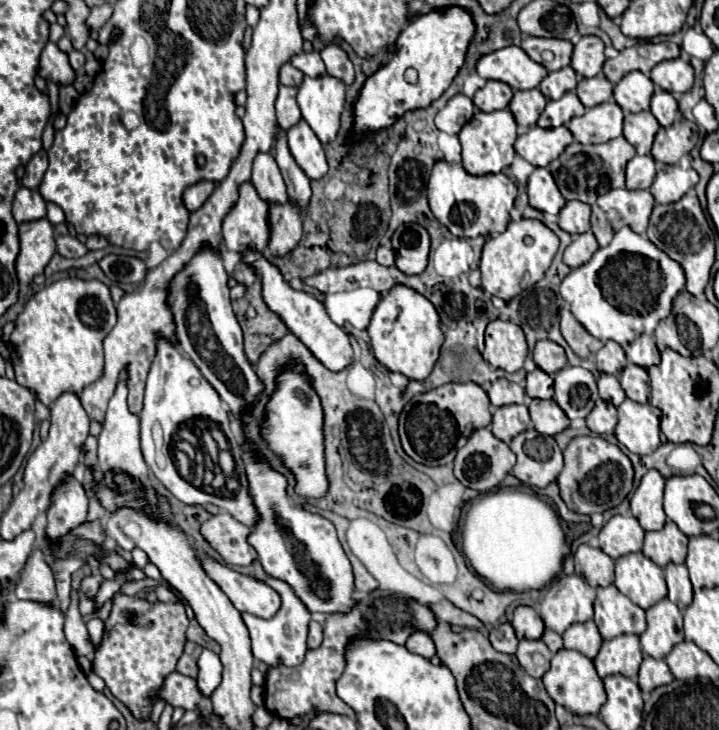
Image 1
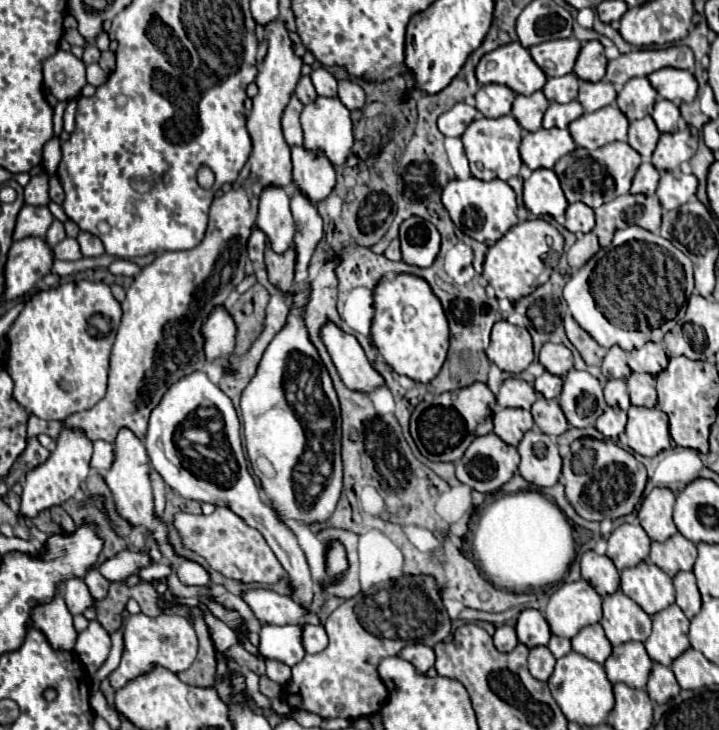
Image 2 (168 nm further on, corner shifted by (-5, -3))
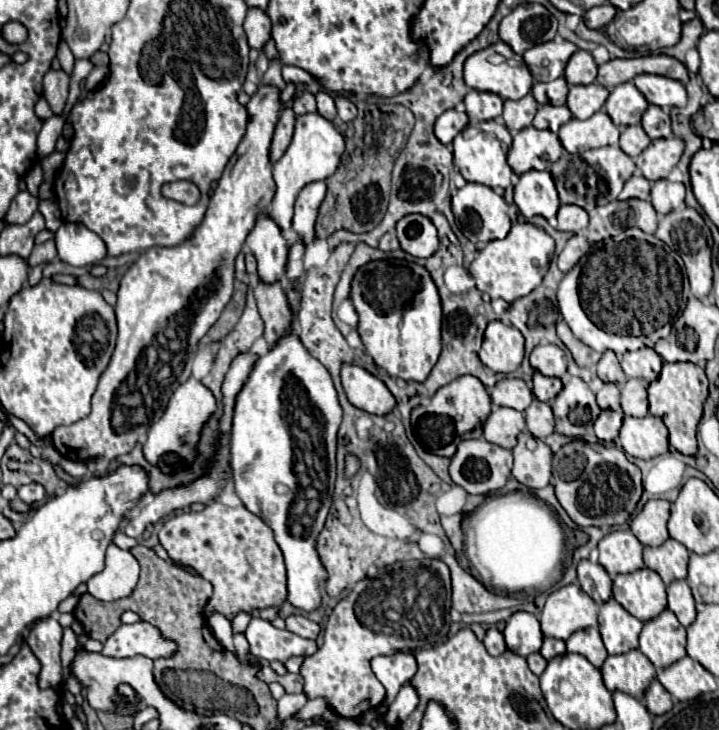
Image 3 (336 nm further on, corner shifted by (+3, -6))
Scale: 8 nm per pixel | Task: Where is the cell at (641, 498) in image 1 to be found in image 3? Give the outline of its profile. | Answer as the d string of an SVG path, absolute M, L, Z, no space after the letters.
M648 500L644 508L636 514L630 522L632 534L644 546L660 546L666 538L666 522L670 516L670 502L668 500Z

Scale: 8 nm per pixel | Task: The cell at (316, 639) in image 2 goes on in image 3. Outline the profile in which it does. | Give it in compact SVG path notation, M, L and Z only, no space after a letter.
M252 618L244 636L250 644L250 654L268 662L284 662L292 656L310 656L318 650L316 640L302 638L288 630L278 630L262 618Z

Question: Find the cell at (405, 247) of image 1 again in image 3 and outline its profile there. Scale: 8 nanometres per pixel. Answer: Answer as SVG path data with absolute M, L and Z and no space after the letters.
M408 214L396 224L400 248L414 258L430 258L438 250L438 234L430 218L422 214Z

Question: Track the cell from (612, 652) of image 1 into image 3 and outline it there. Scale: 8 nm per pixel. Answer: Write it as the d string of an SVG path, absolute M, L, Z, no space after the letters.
M640 650L608 656L600 670L604 684L610 692L620 690L634 698L642 698L646 686L656 676L652 662Z

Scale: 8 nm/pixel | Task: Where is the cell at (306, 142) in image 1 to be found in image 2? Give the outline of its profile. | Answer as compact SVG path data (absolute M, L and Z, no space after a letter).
M292 147L294 185L314 205L330 195L334 189L336 173L332 163L320 151L308 151L304 147Z

